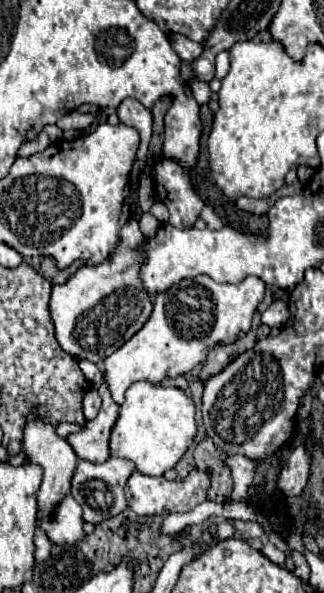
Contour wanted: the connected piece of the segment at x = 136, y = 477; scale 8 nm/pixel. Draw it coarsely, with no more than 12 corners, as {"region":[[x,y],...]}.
{"region":[[134,471],[124,493],[136,515],[192,511],[206,501],[210,473],[184,481]]}

